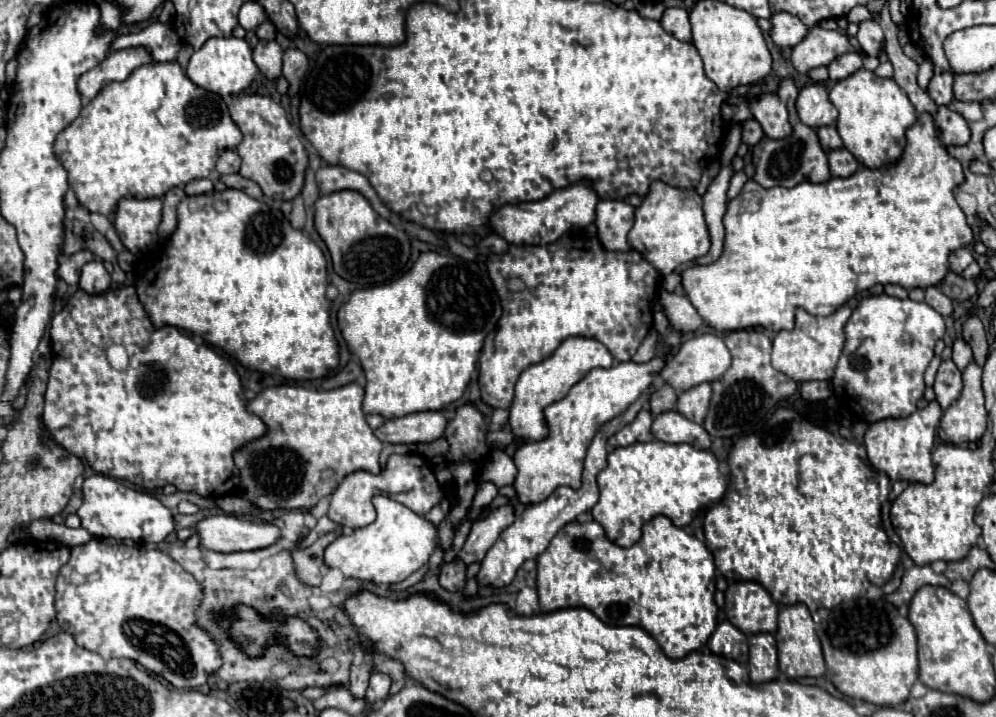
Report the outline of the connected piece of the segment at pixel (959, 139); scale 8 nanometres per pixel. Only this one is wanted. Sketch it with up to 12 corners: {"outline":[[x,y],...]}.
{"outline":[[940,107],[936,131],[942,145],[966,145],[968,123],[948,107]]}

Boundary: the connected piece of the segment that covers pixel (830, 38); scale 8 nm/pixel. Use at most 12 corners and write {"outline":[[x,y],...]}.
{"outline":[[808,29],[792,47],[800,73],[854,51],[842,31]]}

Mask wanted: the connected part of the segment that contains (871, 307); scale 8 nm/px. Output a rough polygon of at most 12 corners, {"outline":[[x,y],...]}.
{"outline":[[864,297],[834,393],[866,423],[924,397],[944,335],[926,303]]}

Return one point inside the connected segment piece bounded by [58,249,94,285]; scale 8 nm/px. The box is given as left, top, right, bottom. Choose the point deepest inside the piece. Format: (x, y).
(69, 270)

